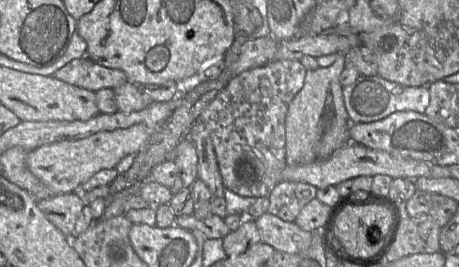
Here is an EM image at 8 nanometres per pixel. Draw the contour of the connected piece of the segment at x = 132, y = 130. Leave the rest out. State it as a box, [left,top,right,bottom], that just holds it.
[26,124,151,195]

